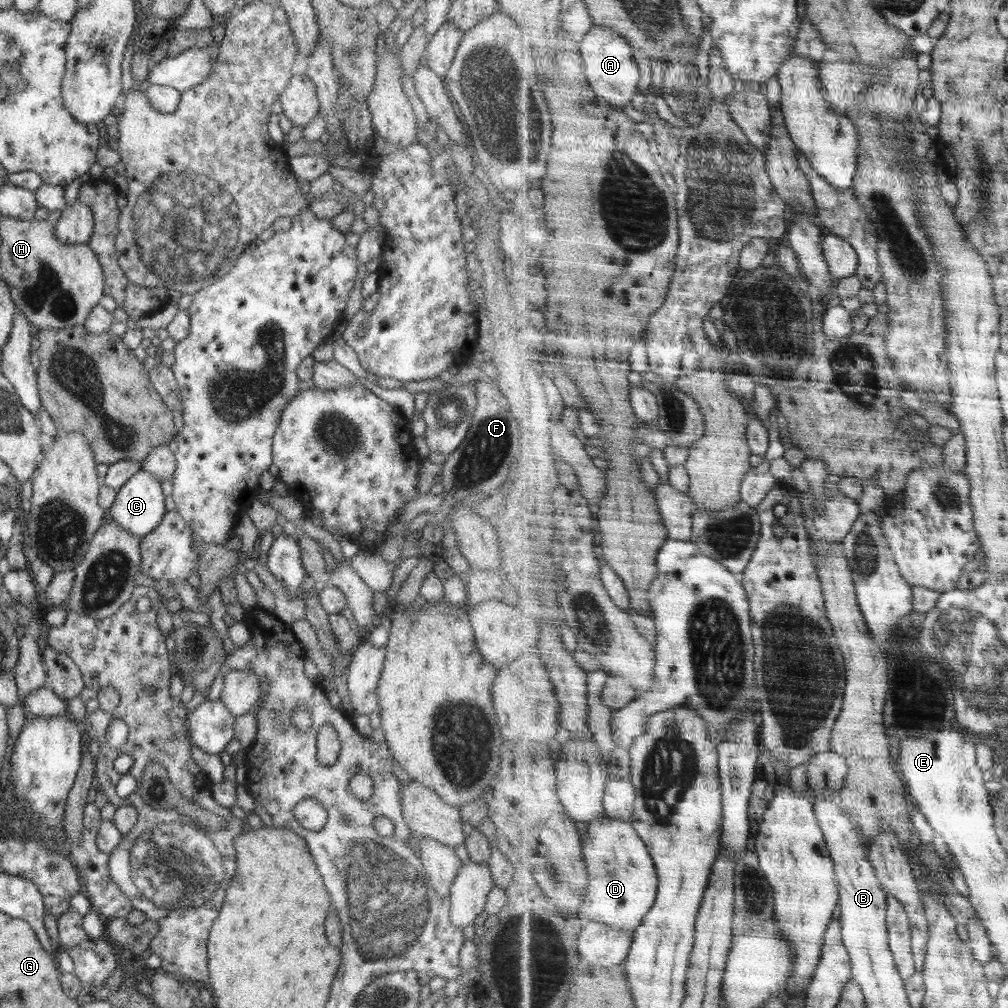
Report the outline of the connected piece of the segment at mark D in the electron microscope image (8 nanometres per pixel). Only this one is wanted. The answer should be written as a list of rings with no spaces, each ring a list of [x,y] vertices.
[[[606,816],[590,823],[585,840],[586,862],[590,871],[590,894],[586,896],[580,919],[602,922],[635,932],[645,924],[661,890],[661,876],[649,845],[634,823]]]

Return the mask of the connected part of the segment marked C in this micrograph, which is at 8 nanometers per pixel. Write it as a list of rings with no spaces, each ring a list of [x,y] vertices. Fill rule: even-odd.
[[[141,469],[119,488],[116,499],[108,510],[106,520],[118,523],[126,531],[130,531],[132,535],[136,535],[142,540],[158,526],[166,512],[161,483],[150,472]]]

